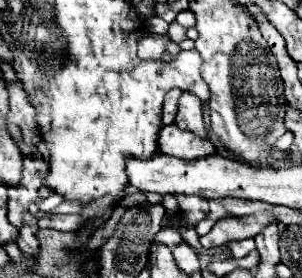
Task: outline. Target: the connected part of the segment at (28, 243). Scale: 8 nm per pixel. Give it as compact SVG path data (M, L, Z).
M24 221L24 227L20 229L20 237L18 237L18 247L22 249L22 253L26 255L36 255L38 253L38 241L36 241L36 223L28 223Z

